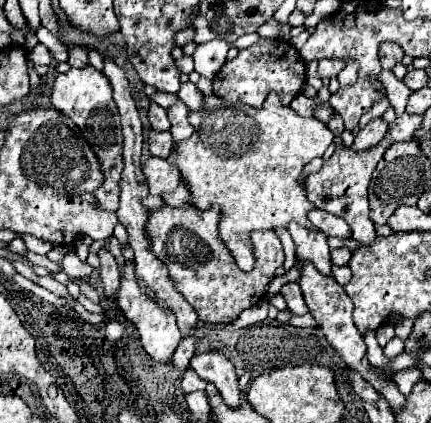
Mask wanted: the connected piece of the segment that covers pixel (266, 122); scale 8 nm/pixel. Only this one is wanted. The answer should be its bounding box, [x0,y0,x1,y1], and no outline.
[174,94,334,272]

